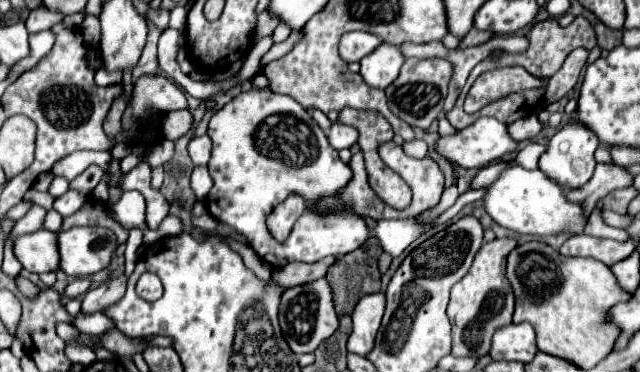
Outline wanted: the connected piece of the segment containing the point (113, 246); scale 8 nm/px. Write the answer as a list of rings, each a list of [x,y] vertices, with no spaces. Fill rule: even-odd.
[[[81,226],[59,232],[59,254],[67,276],[93,276],[111,264],[117,250],[117,236],[109,228]]]

